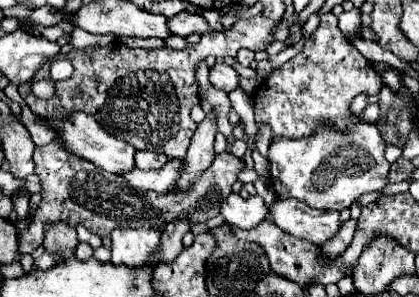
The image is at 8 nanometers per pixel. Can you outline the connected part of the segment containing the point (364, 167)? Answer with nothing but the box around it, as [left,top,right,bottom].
[269,123,389,209]

